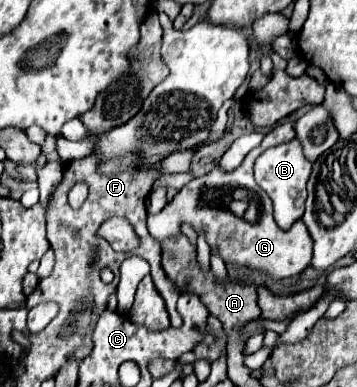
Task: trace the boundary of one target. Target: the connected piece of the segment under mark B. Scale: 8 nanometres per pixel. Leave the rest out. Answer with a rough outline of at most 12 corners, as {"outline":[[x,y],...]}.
{"outline":[[299,139],[257,157],[255,181],[287,231],[303,217],[311,163]]}

